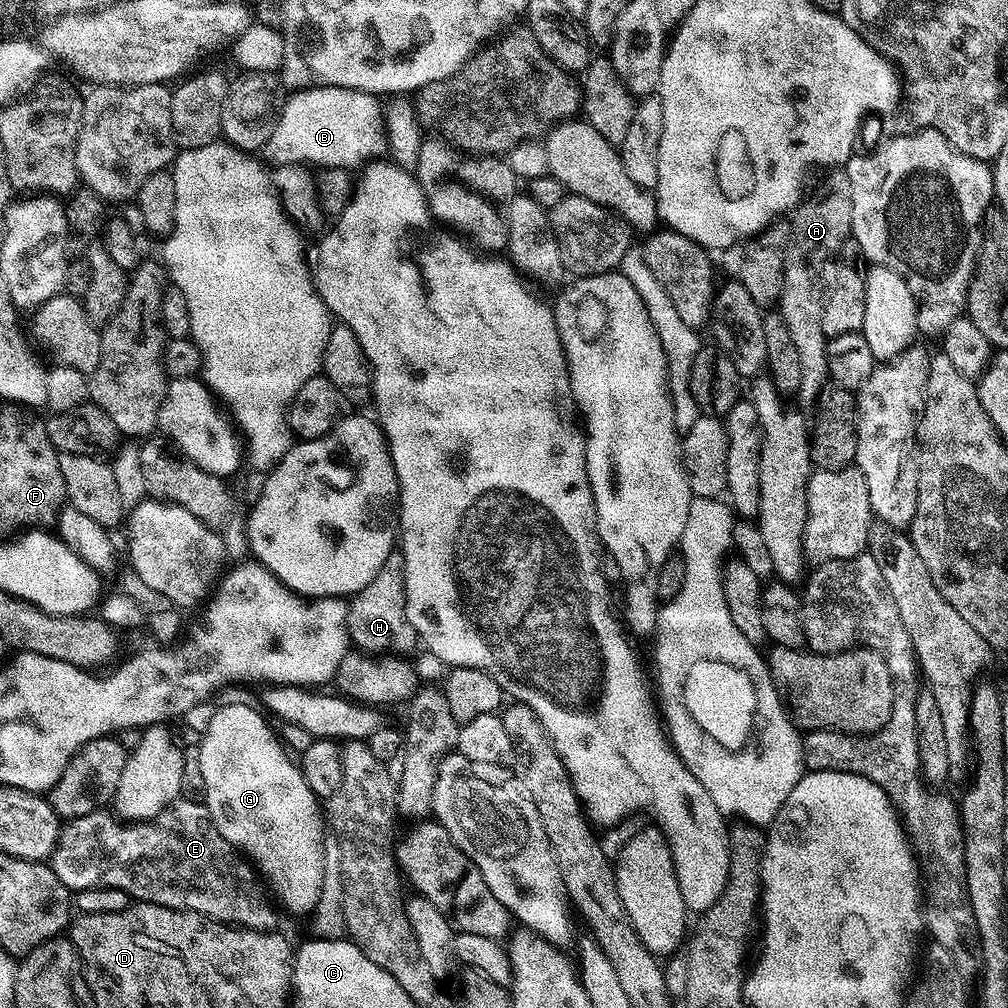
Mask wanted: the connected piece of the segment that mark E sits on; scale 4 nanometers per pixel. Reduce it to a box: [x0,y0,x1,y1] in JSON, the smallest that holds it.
[50,799,277,932]

